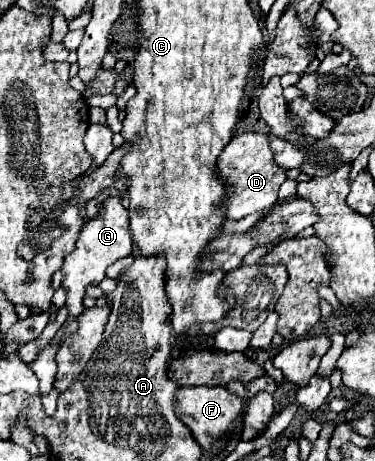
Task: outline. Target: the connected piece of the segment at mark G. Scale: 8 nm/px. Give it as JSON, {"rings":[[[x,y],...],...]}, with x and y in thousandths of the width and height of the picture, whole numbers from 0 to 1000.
{"rings":[[[288,425],[272,438],[272,460],[261,460],[256,473],[235,477],[219,490],[219,508],[213,508],[213,516],[203,525],[203,542],[171,560],[171,577],[165,577],[171,607],[165,607],[165,620],[181,629],[181,638],[176,638],[176,664],[187,672],[171,733],[187,720],[203,716],[203,685],[224,672],[219,646],[224,646],[229,620],[235,616],[261,616],[283,599],[283,581],[293,573],[304,573],[315,560],[341,555],[347,547],[352,547],[352,525],[347,525],[347,499],[341,499],[341,460],[331,456],[320,430]]]}

